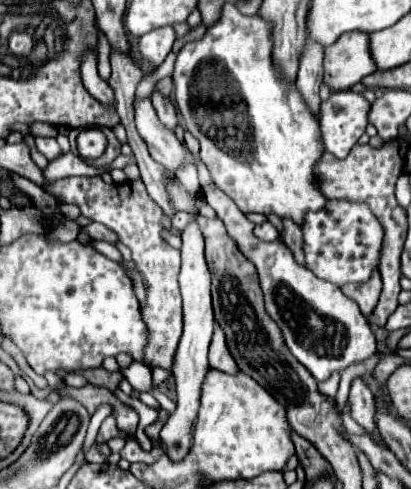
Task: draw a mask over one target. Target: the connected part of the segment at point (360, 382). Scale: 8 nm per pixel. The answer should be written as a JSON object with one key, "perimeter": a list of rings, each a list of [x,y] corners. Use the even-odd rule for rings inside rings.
{"perimeter":[[[362,377],[352,381],[348,403],[352,407],[352,419],[374,433],[374,395]]]}

